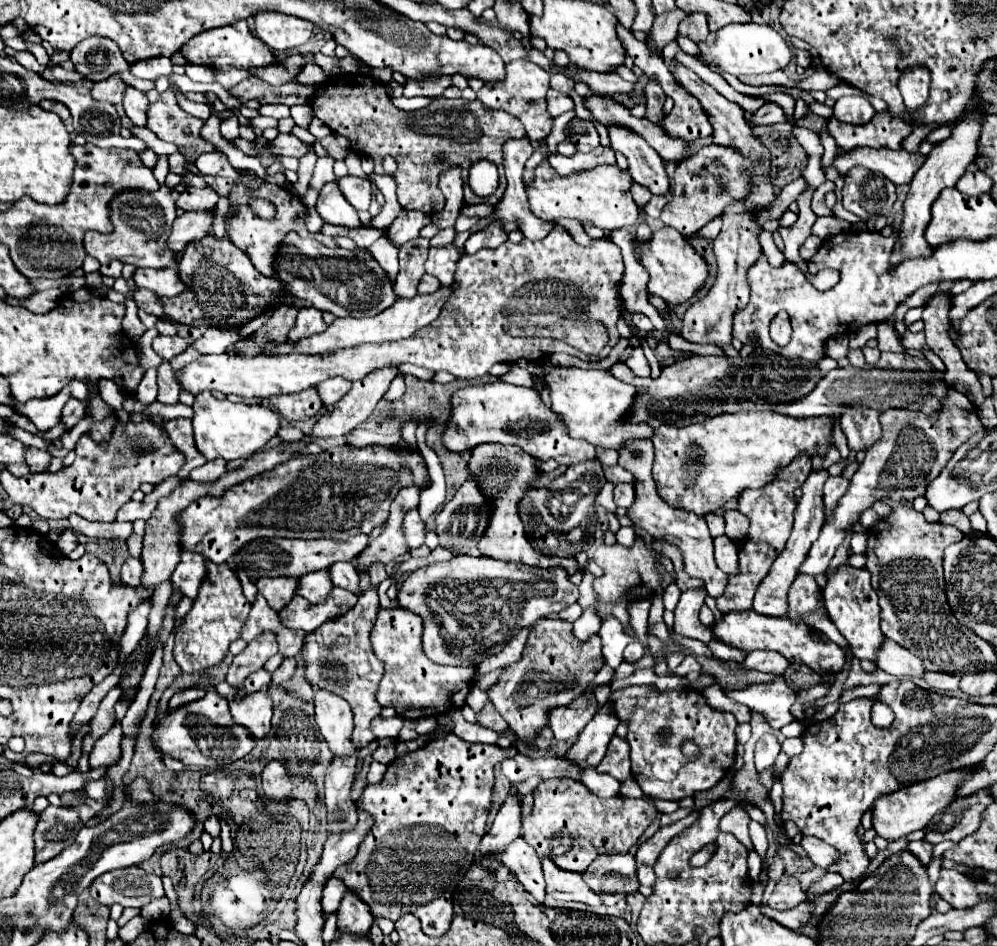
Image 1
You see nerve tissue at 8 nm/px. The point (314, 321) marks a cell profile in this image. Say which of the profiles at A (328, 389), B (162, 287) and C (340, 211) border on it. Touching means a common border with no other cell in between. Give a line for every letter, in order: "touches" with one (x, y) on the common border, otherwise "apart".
A: apart
B: apart
C: apart

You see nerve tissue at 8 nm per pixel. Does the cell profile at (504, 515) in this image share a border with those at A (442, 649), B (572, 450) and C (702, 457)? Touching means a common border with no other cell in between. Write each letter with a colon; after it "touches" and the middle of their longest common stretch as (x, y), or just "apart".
A: touches (525, 563)
B: touches (531, 456)
C: apart

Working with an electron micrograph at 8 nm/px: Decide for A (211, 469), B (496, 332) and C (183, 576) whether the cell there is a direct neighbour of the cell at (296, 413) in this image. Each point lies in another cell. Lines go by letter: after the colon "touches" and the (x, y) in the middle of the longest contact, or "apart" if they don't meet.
A: apart
B: touches (291, 393)
C: apart

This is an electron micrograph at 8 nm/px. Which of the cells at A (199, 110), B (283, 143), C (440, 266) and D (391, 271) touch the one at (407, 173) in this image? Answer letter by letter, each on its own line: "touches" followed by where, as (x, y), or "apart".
A: apart
B: apart
C: apart
D: apart

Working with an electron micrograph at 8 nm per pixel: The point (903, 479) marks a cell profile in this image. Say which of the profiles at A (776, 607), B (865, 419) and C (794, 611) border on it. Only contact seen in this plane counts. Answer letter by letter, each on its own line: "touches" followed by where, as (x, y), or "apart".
A: touches (807, 554)
B: touches (881, 431)
C: touches (806, 573)

